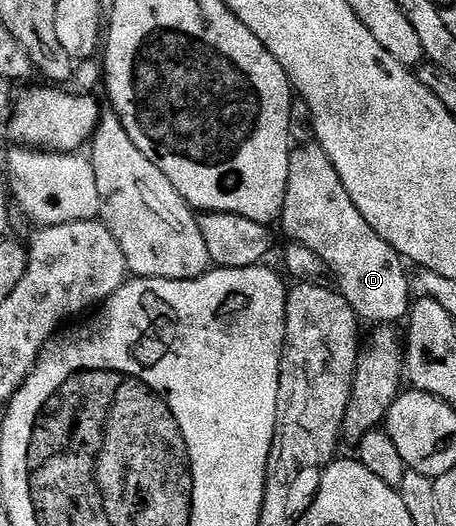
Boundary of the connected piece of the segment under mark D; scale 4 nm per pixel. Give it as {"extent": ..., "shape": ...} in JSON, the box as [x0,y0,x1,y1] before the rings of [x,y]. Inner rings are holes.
{"extent":[279,144,411,324],"shape":[[[309,144],[304,148],[297,148],[289,155],[289,171],[287,172],[287,192],[283,200],[283,208],[279,219],[279,226],[282,226],[290,235],[292,241],[303,244],[323,264],[327,264],[331,271],[332,281],[336,289],[351,304],[351,308],[357,314],[358,319],[373,324],[397,324],[397,321],[408,319],[411,309],[411,278],[405,269],[406,263],[401,255],[397,254],[387,240],[383,240],[363,220],[359,208],[347,196],[347,188],[343,188],[343,180],[339,180],[339,172],[331,164],[331,160],[326,156],[320,145]]]}

